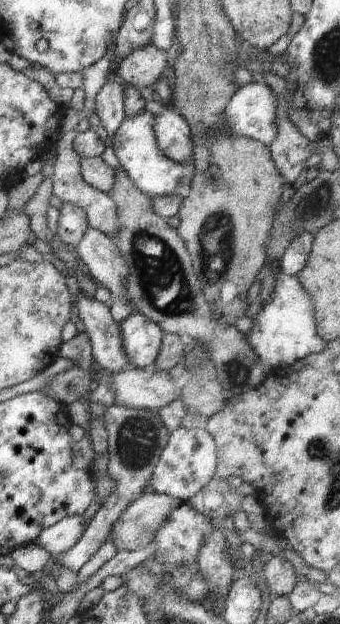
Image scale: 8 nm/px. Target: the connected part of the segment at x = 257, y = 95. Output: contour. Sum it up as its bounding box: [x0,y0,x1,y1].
[226,81,278,146]

